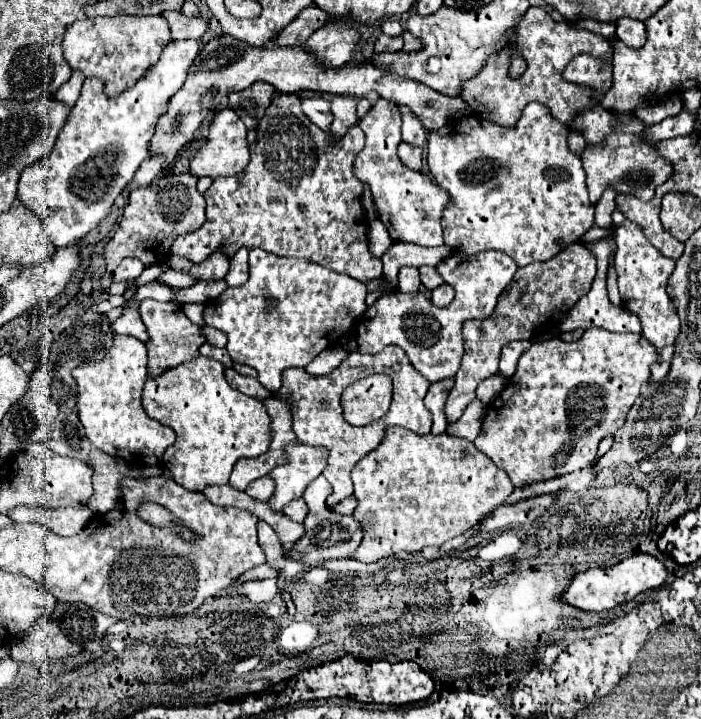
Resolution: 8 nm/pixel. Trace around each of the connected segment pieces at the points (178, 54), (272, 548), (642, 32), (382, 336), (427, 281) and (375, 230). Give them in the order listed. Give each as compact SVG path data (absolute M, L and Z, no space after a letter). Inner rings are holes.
M172 40L164 48L160 60L134 84L134 88L128 88L122 96L116 96L116 98L108 98L102 92L102 80L98 78L84 80L82 94L76 106L70 110L68 120L62 126L52 152L46 158L40 158L32 166L28 166L20 174L20 180L18 180L18 200L40 216L56 248L68 246L84 238L90 230L94 230L100 224L102 218L110 214L110 206L114 204L114 200L132 180L138 166L150 156L148 142L154 134L158 116L162 116L162 110L166 110L166 102L170 100L170 96L174 96L178 88L184 84L186 72L192 60L196 58L198 50L200 48L196 40Z
M260 522L258 524L258 540L260 540L260 546L268 558L268 564L274 564L274 560L282 560L282 544L278 542L278 536L274 534L274 530L266 524L266 522Z
M618 18L616 22L616 38L622 40L630 48L644 46L646 38L646 28L642 22L632 20L632 18Z
M460 250L452 252L438 264L438 272L446 284L456 290L454 300L446 308L434 306L422 294L400 294L392 292L378 298L362 316L356 326L358 338L358 352L360 354L378 354L390 344L404 348L414 368L428 378L430 382L440 382L450 378L458 372L460 360L464 354L464 340L462 340L462 322L470 318L488 318L494 312L496 300L502 290L514 278L518 270L516 262L502 252L486 250L478 254L464 254Z
M423 265L419 268L419 273L422 284L424 284L428 290L434 290L436 286L442 284L442 278L438 276L438 272L436 272L436 268L433 266Z
M370 220L368 222L368 229L369 250L374 257L382 257L393 244L393 241L380 220Z

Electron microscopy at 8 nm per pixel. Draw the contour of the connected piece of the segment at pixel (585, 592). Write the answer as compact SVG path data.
M634 554L622 562L618 562L616 566L610 568L590 568L586 572L580 572L572 578L572 584L568 586L568 590L562 594L562 598L580 608L580 610L588 610L588 612L600 612L600 610L610 610L616 604L628 602L632 598L636 598L640 592L650 590L650 588L660 588L664 584L668 576L666 566L654 558L652 554Z

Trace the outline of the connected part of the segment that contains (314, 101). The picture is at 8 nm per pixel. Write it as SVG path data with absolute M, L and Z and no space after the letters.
M304 98L302 110L316 126L320 126L324 132L330 132L330 126L334 120L332 112L330 112L330 100L326 100L326 98Z

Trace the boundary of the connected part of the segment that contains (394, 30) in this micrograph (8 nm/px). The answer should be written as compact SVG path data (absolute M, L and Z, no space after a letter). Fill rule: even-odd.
M388 18L382 22L382 32L388 36L400 36L404 32L404 28L396 18Z

